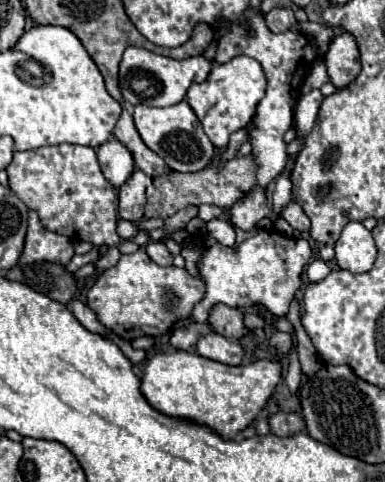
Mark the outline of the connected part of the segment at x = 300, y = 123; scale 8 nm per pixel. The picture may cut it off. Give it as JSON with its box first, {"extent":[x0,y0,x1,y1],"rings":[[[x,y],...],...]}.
{"extent":[287,88,323,160],"rings":[[[313,88],[311,92],[307,92],[307,94],[303,94],[299,98],[299,102],[295,106],[295,130],[297,130],[297,136],[295,136],[295,140],[291,144],[287,144],[289,160],[295,158],[299,154],[299,150],[303,148],[303,140],[305,140],[305,136],[311,132],[311,128],[315,124],[321,100],[323,100],[323,94],[317,88]]]}

